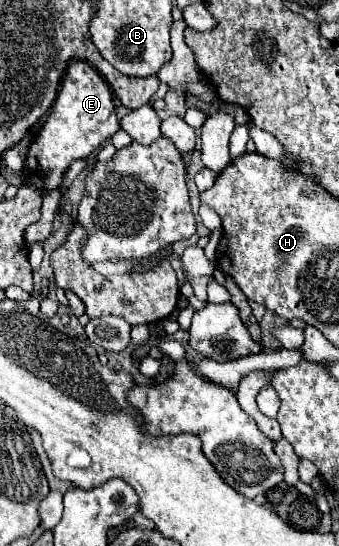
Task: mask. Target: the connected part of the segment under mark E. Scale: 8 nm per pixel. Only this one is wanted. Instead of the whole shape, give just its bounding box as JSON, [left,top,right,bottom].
[21,60,121,192]

